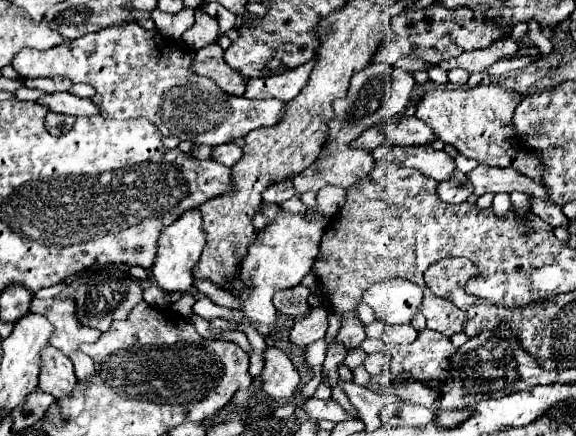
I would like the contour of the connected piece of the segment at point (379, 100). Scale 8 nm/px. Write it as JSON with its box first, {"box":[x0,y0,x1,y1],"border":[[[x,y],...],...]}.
{"box":[293,64,415,194],"border":[[[369,64],[365,70],[355,74],[347,96],[333,102],[335,116],[329,120],[327,140],[323,144],[319,158],[309,168],[305,168],[303,172],[293,176],[295,192],[297,194],[317,192],[329,184],[353,186],[363,176],[367,176],[369,168],[373,168],[373,156],[371,156],[371,152],[367,152],[363,148],[351,148],[351,142],[355,138],[359,138],[361,132],[365,132],[373,124],[377,124],[381,120],[397,118],[407,108],[413,86],[415,86],[415,78],[409,72],[405,72],[397,66],[389,66],[389,64]]]}

